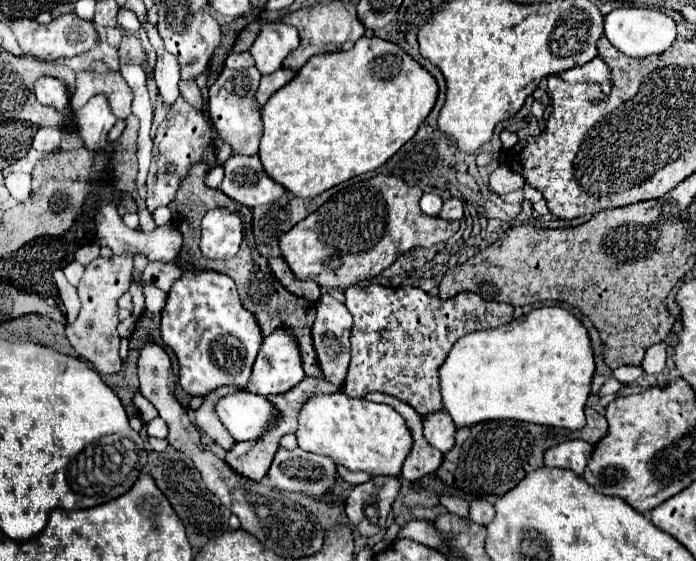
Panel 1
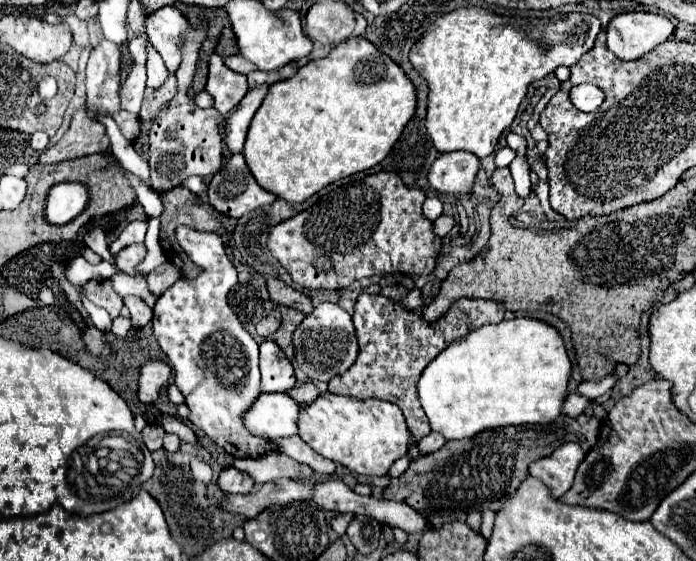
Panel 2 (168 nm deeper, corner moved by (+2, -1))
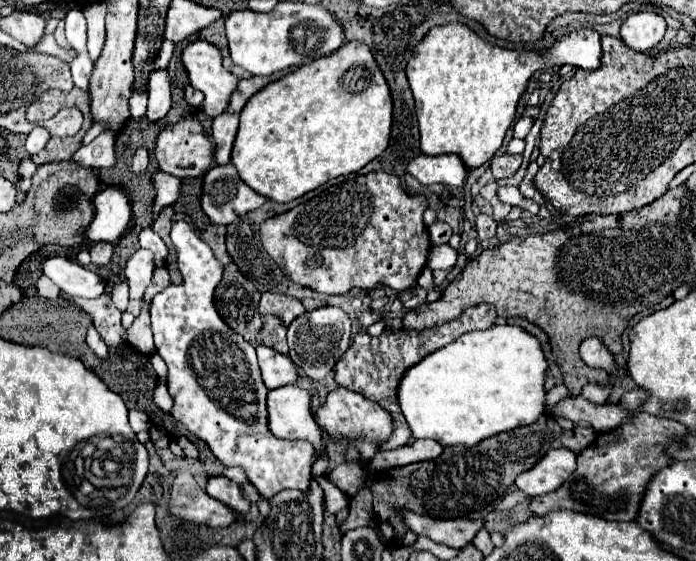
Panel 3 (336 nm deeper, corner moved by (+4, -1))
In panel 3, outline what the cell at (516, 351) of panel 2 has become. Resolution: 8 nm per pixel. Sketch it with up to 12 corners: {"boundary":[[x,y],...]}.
{"boundary":[[519,325],[471,331],[399,383],[413,439],[475,445],[547,409]]}

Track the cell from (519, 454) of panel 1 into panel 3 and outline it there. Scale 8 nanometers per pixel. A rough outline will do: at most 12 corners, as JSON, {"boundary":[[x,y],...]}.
{"boundary":[[551,415],[373,481],[379,521],[393,509],[477,513],[549,449],[581,453],[593,427]]}

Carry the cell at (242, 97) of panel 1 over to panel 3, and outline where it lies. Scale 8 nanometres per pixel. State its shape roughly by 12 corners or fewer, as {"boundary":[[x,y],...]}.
{"boundary":[[199,39],[185,47],[191,85],[201,111],[221,115],[239,83],[221,51]]}

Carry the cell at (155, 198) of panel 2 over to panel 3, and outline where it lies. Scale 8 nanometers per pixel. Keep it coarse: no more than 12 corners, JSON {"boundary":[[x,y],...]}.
{"boundary":[[103,131],[73,155],[93,169],[113,169],[115,133]]}

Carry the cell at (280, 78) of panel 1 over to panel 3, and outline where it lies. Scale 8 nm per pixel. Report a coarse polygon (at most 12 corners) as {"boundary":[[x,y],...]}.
{"boundary":[[221,113],[213,119],[215,163],[231,161],[239,113]]}

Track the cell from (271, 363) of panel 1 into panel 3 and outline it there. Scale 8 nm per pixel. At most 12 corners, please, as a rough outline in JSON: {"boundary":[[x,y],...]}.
{"boundary":[[259,345],[257,357],[267,389],[291,385],[297,367],[287,355]]}

